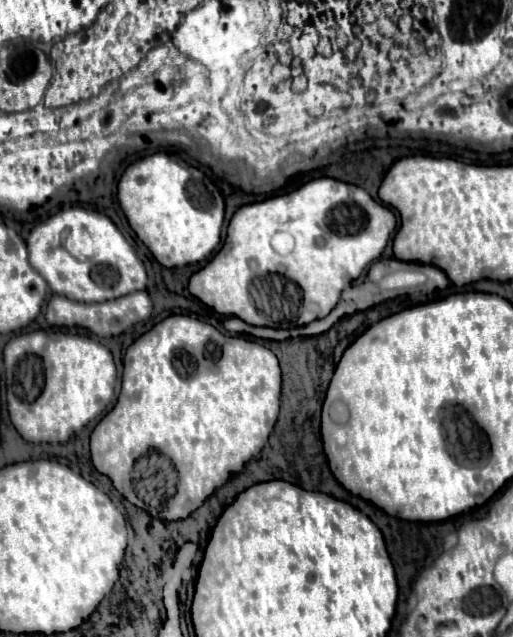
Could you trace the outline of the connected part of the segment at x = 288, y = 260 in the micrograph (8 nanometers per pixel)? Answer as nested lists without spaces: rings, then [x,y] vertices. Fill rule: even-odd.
[[[317,178],[317,180],[311,180],[307,184],[303,184],[301,188],[289,192],[289,194],[283,194],[283,196],[275,196],[275,198],[267,198],[263,202],[255,202],[255,204],[247,204],[247,206],[241,206],[235,216],[231,218],[229,222],[229,228],[227,228],[227,240],[225,240],[225,246],[221,248],[221,252],[205,266],[201,268],[199,272],[195,272],[189,280],[189,292],[199,298],[203,304],[207,304],[209,308],[213,308],[215,312],[223,314],[223,316],[237,316],[241,318],[243,322],[251,324],[251,326],[267,326],[267,328],[299,328],[299,326],[305,326],[313,320],[319,320],[319,318],[325,318],[339,302],[339,296],[341,292],[355,280],[361,276],[361,272],[373,262],[377,260],[387,242],[389,242],[389,236],[391,232],[395,230],[397,226],[397,218],[395,214],[385,208],[383,204],[375,202],[363,188],[355,186],[355,184],[347,184],[347,182],[341,182],[341,180],[335,180],[335,178]],[[277,274],[277,284],[273,284],[273,280],[269,276]]]

